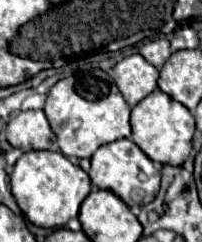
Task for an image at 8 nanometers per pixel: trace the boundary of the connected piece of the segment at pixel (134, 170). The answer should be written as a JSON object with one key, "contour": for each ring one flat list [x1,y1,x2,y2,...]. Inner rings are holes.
{"contour":[[119,139,113,143,107,143,97,149,97,153,91,157,91,169,89,169,91,183,97,189,107,189,119,195,129,207,133,205,145,205,151,203,159,191,161,171,159,167,131,141,131,139]]}

